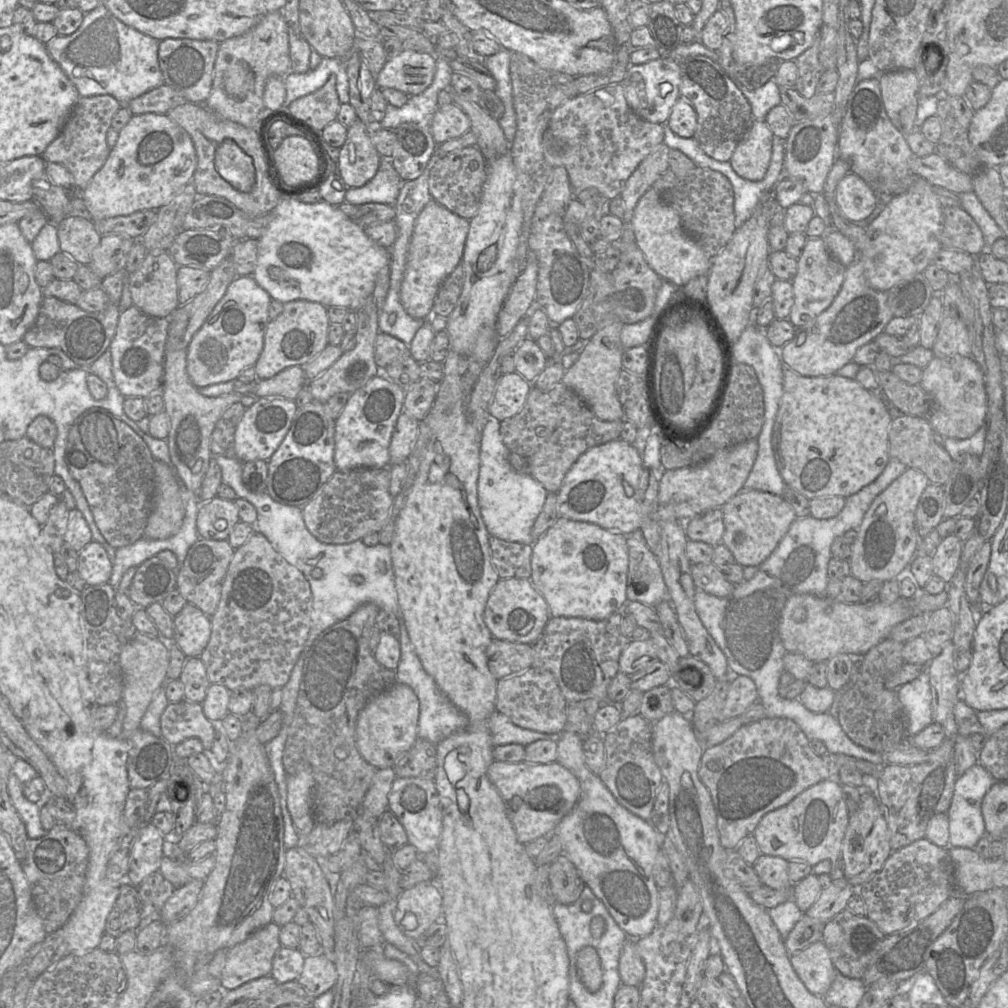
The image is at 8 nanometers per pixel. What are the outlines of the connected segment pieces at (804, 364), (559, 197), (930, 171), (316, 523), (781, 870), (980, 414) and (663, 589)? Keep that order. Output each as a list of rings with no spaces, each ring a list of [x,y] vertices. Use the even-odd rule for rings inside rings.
[[[856,257],[846,267],[842,286],[830,306],[804,327],[795,327],[793,339],[781,348],[781,361],[802,376],[836,373],[853,361],[859,347],[884,332],[887,323],[894,317],[887,299],[887,291],[877,291],[868,285],[863,263]]]
[[[562,166],[553,167],[550,180],[536,206],[533,221],[542,220],[552,213],[562,215],[573,197],[567,170]]]
[[[914,155],[909,161],[911,173],[953,193],[973,192],[972,177],[952,167],[941,155]]]
[[[389,468],[336,470],[317,495],[302,507],[304,523],[316,539],[326,544],[347,544],[362,539],[369,533],[379,533],[389,517],[394,502],[389,486]]]
[[[761,854],[753,865],[762,885],[775,890],[791,889],[789,862],[777,856]]]
[[[971,356],[933,357],[922,369],[920,386],[931,399],[928,422],[933,431],[943,437],[968,439],[986,425],[987,395],[983,373]]]
[[[641,529],[627,535],[629,554],[627,599],[655,607],[668,599],[668,590],[659,561],[648,547]]]

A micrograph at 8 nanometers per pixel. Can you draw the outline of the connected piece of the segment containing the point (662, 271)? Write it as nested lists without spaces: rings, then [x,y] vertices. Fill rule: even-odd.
[[[650,187],[638,201],[632,226],[636,244],[646,262],[663,280],[683,287],[692,278],[709,273],[712,257],[685,231],[678,212],[664,203],[654,188]]]

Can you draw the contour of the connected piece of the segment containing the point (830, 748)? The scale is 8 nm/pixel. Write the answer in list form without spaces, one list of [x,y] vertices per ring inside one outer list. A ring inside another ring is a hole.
[[[784,699],[780,701],[780,707],[773,707],[773,717],[776,718],[787,718],[794,721],[803,731],[809,741],[818,740],[825,744],[828,753],[830,754],[844,754],[847,756],[854,757],[868,761],[880,769],[884,767],[885,763],[882,756],[866,750],[850,740],[850,738],[843,731],[838,720],[830,713],[814,713],[808,710],[799,699]]]

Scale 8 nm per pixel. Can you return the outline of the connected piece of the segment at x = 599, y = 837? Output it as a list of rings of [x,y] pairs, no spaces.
[[[563,731],[557,742],[556,762],[576,776],[581,792],[575,807],[560,821],[553,833],[561,839],[563,854],[576,866],[585,885],[603,902],[617,924],[630,939],[642,938],[658,925],[659,888],[653,877],[653,867],[658,853],[662,851],[663,835],[656,831],[650,821],[643,820],[618,803],[600,777],[587,767],[583,743],[583,737],[569,731]]]

